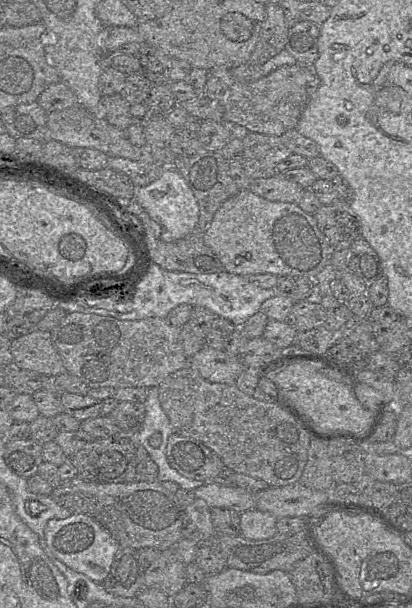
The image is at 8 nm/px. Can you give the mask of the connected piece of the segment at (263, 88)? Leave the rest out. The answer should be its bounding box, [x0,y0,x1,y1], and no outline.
[204,64,313,137]

